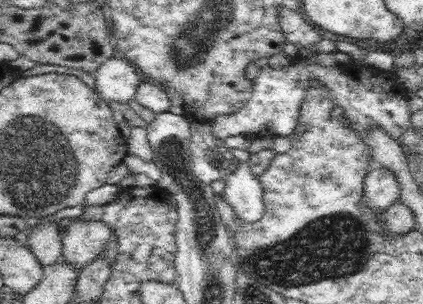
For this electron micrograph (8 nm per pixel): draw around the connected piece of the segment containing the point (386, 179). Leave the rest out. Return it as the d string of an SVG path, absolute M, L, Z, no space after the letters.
M384 168L370 169L364 179L364 202L376 212L386 211L400 197L400 184L394 175Z

